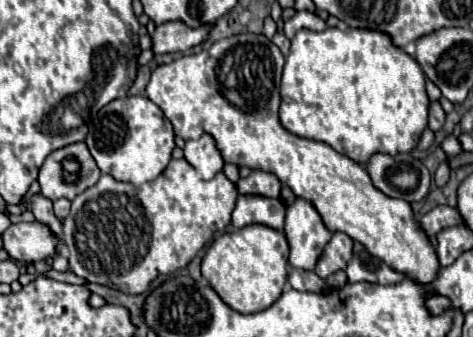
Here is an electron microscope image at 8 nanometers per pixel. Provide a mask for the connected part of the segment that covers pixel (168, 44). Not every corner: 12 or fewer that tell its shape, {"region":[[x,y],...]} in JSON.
{"region":[[181,21],[151,33],[153,53],[165,55],[199,45],[209,27],[191,29]]}

